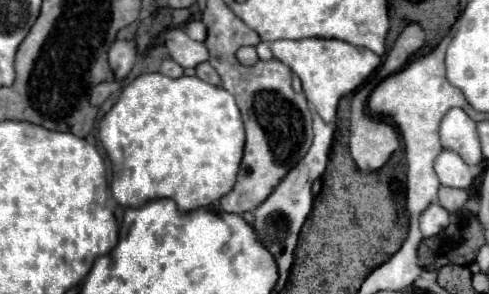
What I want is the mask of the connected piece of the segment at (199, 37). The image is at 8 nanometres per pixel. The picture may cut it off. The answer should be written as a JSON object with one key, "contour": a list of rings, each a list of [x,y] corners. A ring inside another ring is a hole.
{"contour":[[[193,19],[185,25],[185,33],[195,41],[205,41],[205,25],[199,19]]]}

